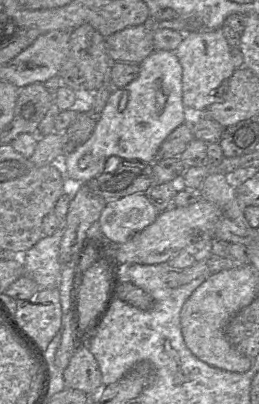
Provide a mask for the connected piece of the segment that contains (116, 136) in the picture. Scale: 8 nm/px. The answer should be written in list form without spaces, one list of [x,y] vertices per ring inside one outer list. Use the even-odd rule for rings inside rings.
[[[155,50],[139,68],[135,80],[125,87],[113,89],[91,137],[57,163],[69,181],[76,185],[86,184],[104,172],[110,156],[153,164],[165,138],[188,121],[189,110],[182,100],[182,66],[175,52]]]

